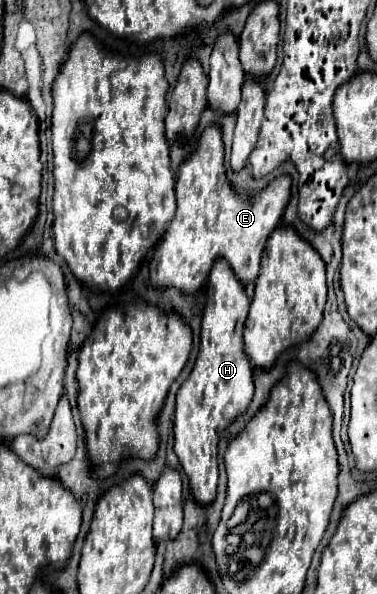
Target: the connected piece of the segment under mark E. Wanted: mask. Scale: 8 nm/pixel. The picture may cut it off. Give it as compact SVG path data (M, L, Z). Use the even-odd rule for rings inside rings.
M211 124L201 134L197 148L177 172L177 214L153 250L149 264L153 286L175 286L185 294L197 292L209 276L215 258L225 258L235 276L245 284L257 278L259 260L269 234L279 226L289 202L291 178L279 176L255 196L245 196L227 182L223 166L221 126Z

